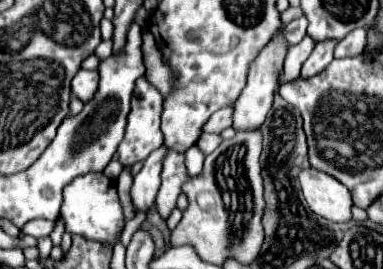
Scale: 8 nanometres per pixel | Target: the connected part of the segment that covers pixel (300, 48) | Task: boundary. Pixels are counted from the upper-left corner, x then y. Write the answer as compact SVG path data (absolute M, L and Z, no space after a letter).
M304 36L302 42L298 42L294 46L288 46L286 60L284 60L284 70L282 70L282 82L292 82L292 80L298 78L302 62L310 56L314 46L316 46L316 42L310 36Z

